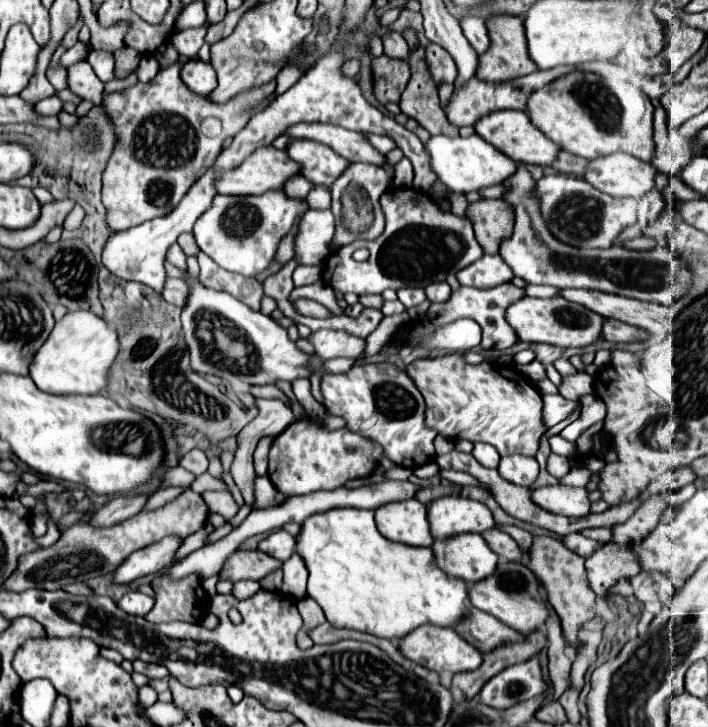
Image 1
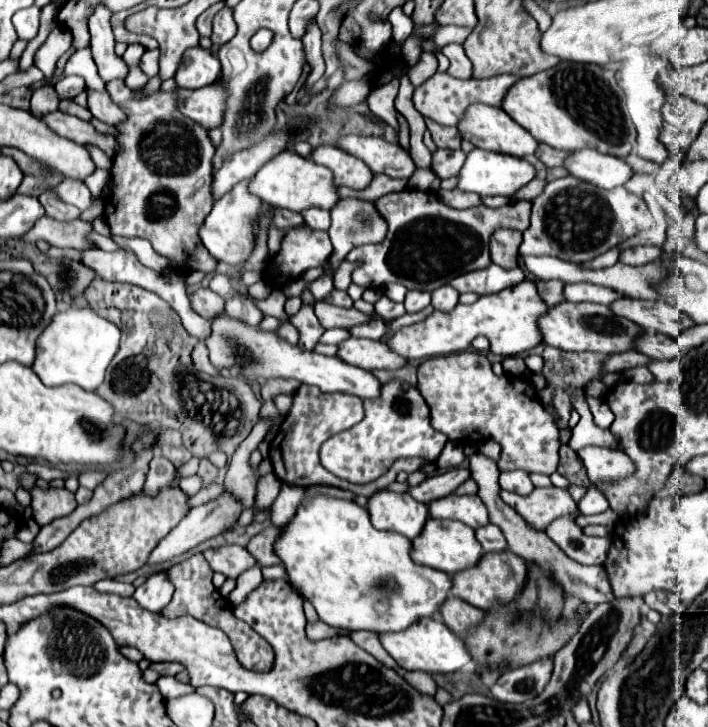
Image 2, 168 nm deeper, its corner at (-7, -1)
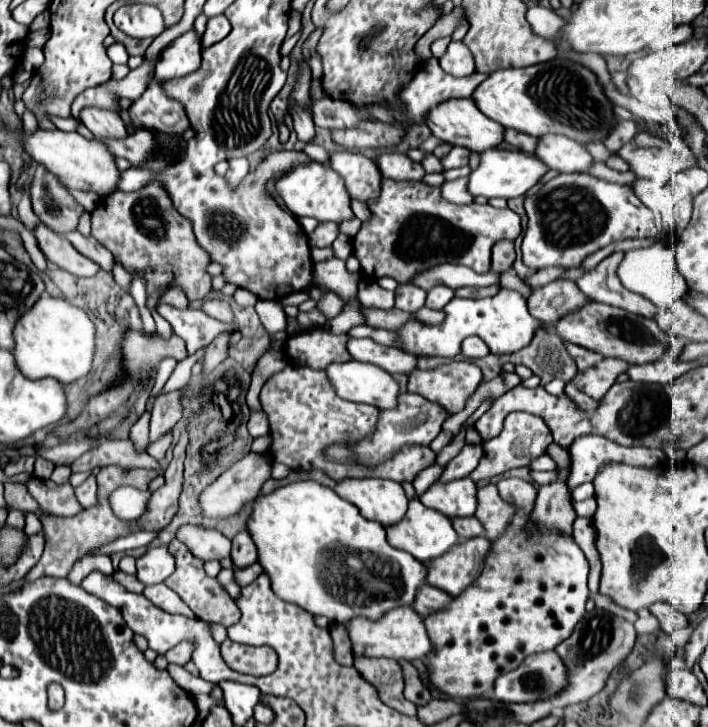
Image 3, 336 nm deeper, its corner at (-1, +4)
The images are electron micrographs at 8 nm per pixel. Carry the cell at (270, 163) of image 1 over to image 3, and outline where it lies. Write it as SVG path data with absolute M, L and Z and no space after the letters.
M310 161L310 163L292 167L288 173L274 179L274 187L276 187L280 199L284 201L286 209L296 217L308 215L308 217L320 219L322 223L324 221L340 223L340 221L354 217L354 213L350 209L350 195L344 187L342 177L334 169L330 169L318 161Z

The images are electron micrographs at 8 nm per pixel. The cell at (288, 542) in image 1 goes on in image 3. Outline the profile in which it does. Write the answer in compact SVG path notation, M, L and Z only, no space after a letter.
M240 531L234 539L232 539L232 561L238 569L244 569L252 563L256 563L258 555L258 549L250 537L248 531Z

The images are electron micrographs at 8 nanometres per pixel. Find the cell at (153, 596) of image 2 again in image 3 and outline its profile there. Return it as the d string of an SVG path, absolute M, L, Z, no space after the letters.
M154 547L136 561L136 567L136 577L142 585L158 585L174 573L174 557L168 553L166 547Z

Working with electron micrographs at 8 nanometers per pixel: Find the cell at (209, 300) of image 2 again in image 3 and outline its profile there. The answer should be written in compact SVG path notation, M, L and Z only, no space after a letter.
M204 299L202 301L202 311L218 321L234 321L234 313L230 309L230 305L224 299Z

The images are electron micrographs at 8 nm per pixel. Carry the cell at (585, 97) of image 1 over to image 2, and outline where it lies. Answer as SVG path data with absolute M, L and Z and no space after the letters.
M558 62L554 68L542 70L538 74L520 78L502 98L500 108L524 130L528 130L538 142L544 142L558 150L580 150L592 148L610 156L628 156L632 154L632 146L636 140L636 130L628 118L624 104L624 90L614 78L614 72L598 66L598 64L580 64L580 62Z

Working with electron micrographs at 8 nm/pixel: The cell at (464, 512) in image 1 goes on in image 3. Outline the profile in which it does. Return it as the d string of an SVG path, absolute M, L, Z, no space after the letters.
M456 479L450 483L434 483L420 501L448 517L472 517L476 513L476 483L466 479Z

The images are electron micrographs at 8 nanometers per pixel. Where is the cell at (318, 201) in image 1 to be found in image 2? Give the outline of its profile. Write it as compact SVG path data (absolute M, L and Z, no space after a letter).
M304 210L302 212L306 226L310 226L312 230L328 230L330 228L330 212L328 210Z

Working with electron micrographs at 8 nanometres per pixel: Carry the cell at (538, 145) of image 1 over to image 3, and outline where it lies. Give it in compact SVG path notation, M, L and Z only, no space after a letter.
M450 99L434 107L426 119L426 125L432 129L432 133L446 143L460 145L466 149L472 149L476 153L482 153L486 149L494 149L500 143L504 143L504 127L498 125L498 121L484 117L484 113L474 105L472 99Z

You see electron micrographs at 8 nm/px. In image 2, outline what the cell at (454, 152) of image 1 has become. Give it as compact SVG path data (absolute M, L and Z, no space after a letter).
M474 148L466 156L466 164L462 166L458 176L460 176L460 182L458 182L460 190L476 192L478 196L512 198L522 186L526 186L536 176L536 168L530 162L526 162L524 158L514 158L514 156L504 156L504 154L498 154L498 152L486 152L486 150Z

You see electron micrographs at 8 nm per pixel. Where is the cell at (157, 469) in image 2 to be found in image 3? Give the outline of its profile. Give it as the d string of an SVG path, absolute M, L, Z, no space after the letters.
M166 433L162 439L158 439L156 443L152 443L152 445L148 447L148 453L150 453L156 461L160 461L160 459L164 457L166 449L170 447L170 443L172 443L172 433Z

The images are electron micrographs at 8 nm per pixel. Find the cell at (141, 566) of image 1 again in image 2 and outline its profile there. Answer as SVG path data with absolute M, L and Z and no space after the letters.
M224 490L224 494L220 494L218 498L206 502L206 504L202 504L202 506L192 508L192 510L180 520L180 524L178 524L166 538L160 540L160 544L152 550L148 562L160 564L160 562L164 562L164 560L172 560L172 558L176 558L176 556L188 552L190 548L198 546L200 542L204 542L204 540L208 540L208 538L214 538L214 536L222 534L224 530L228 530L230 526L234 526L234 524L238 522L240 514L242 514L242 502L240 502L234 494L230 494L228 490Z

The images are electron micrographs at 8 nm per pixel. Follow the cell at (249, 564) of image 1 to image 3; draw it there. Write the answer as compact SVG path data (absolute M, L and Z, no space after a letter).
M184 525L178 529L176 537L190 549L190 553L194 553L194 557L202 561L222 561L230 557L232 541L214 529Z

